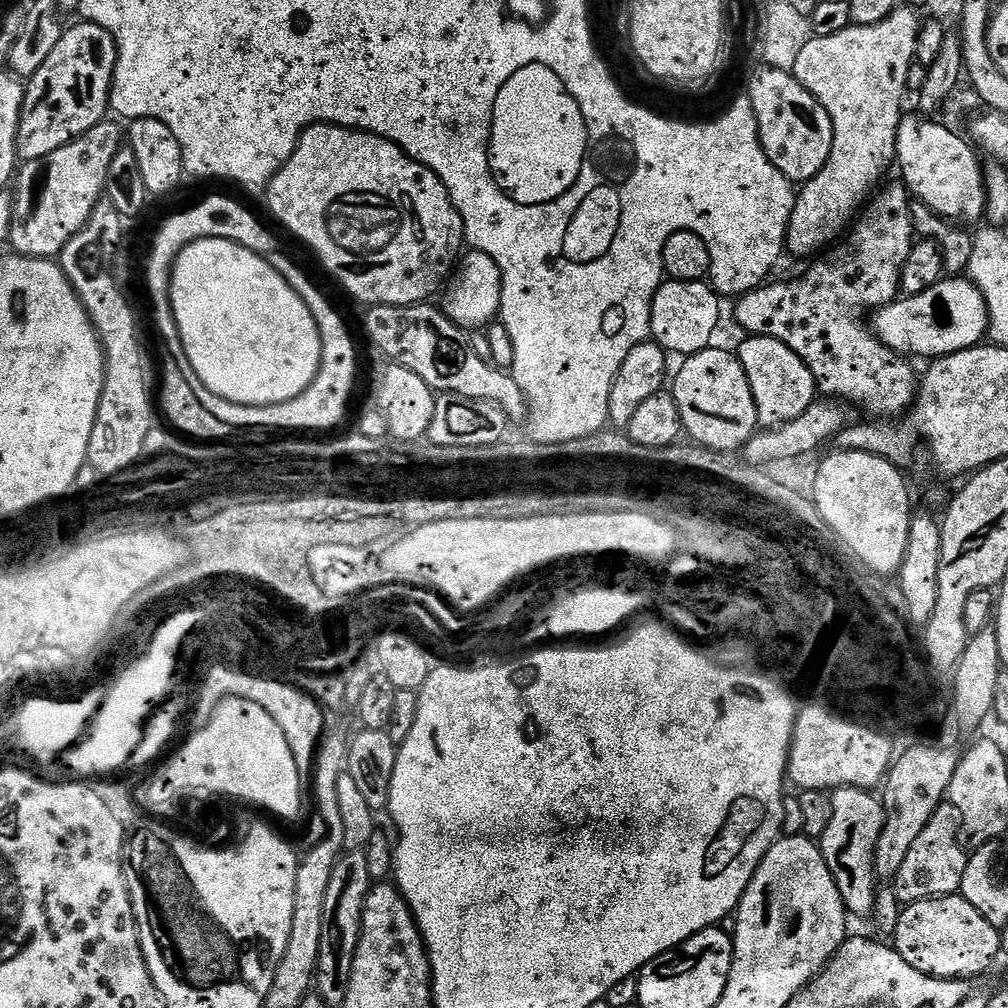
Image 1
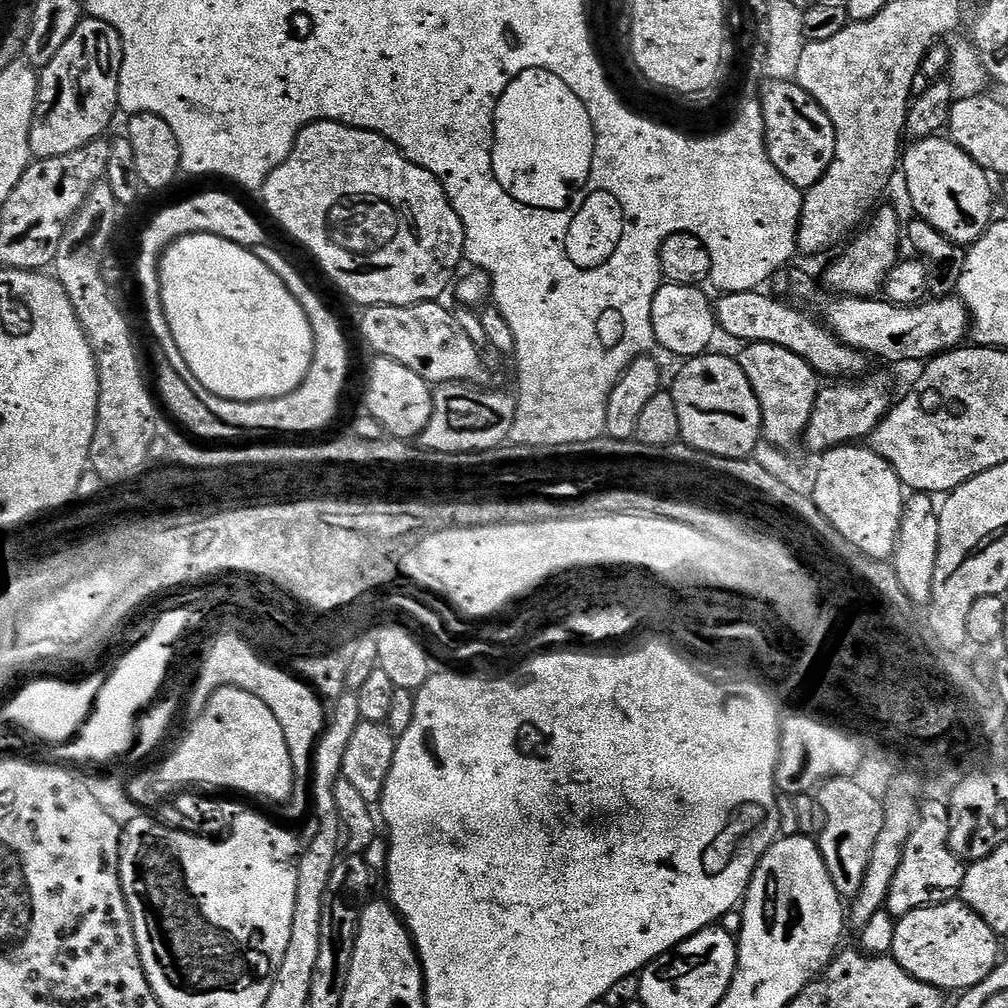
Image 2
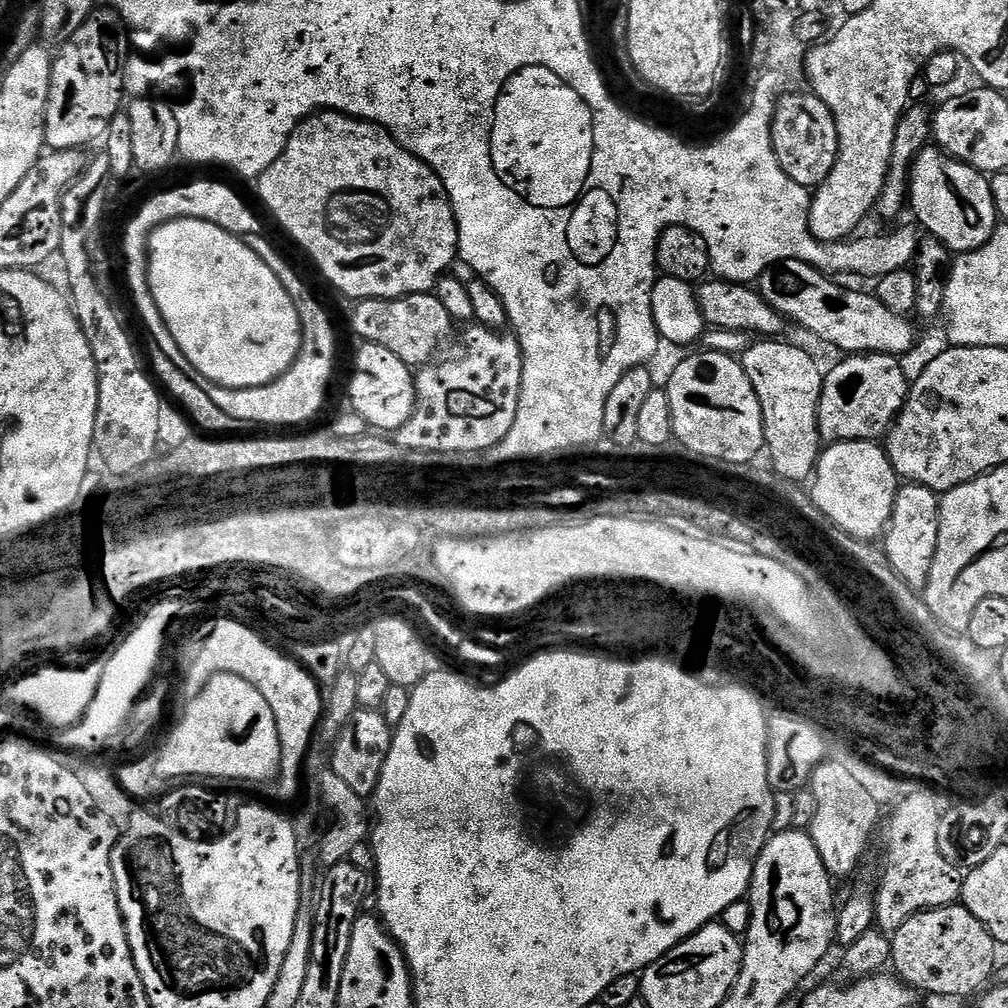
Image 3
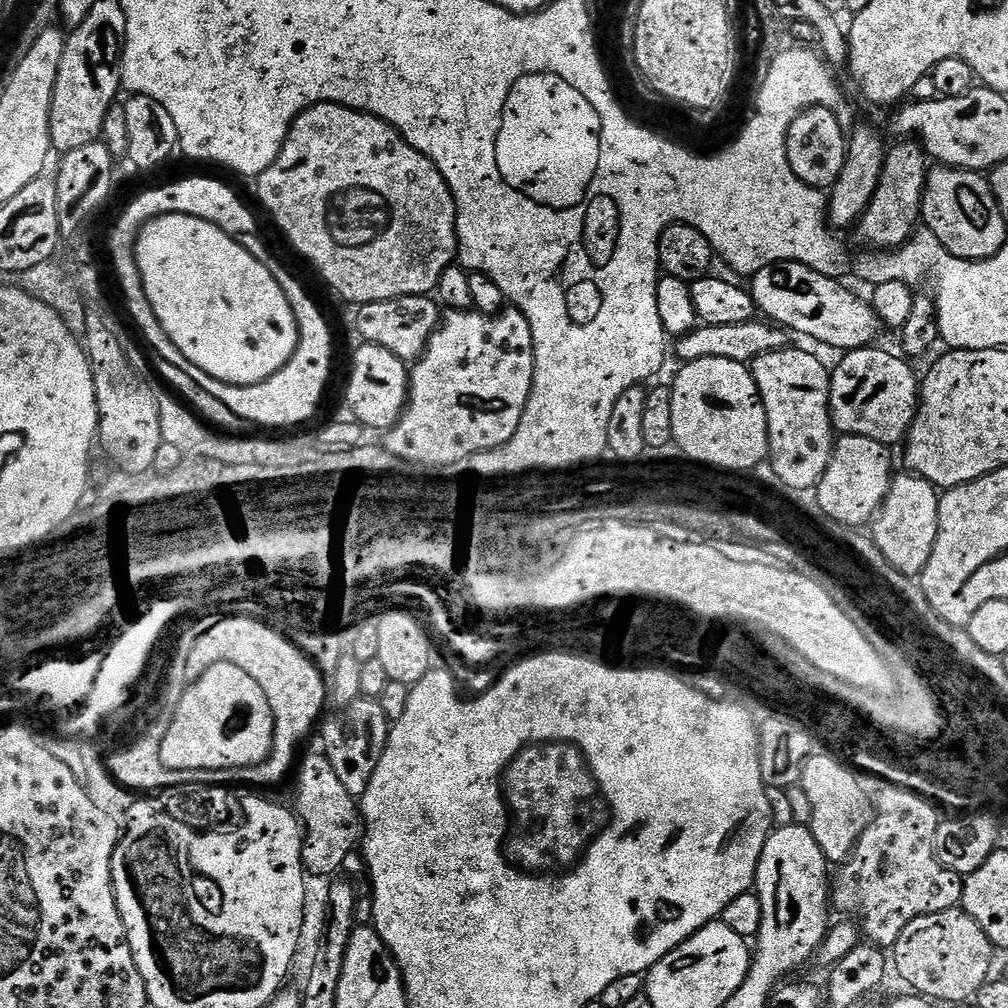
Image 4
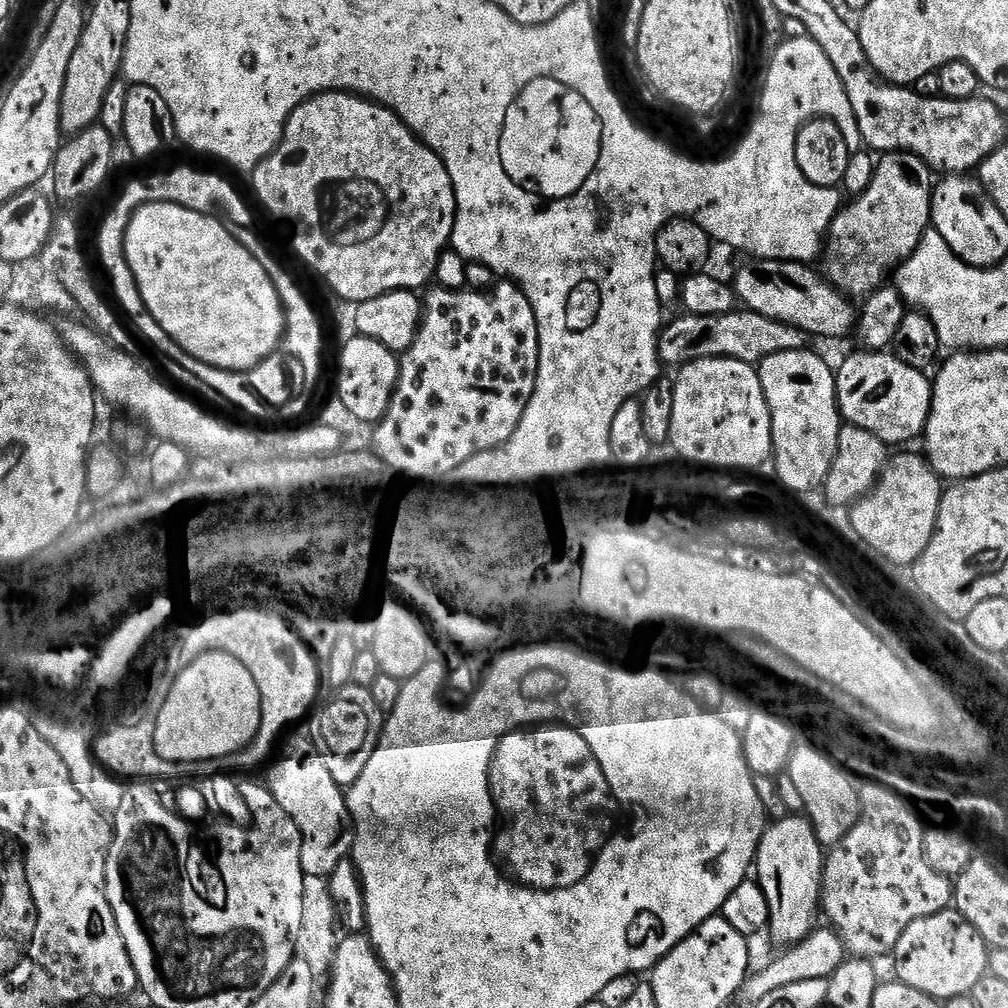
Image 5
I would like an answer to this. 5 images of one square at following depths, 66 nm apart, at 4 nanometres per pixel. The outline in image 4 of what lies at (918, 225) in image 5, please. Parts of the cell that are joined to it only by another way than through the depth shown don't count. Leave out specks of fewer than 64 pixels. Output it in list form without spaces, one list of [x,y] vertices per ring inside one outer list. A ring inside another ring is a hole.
[[[904,138],[887,149],[884,169],[874,198],[858,221],[860,236],[876,250],[891,250],[907,244],[921,223],[921,208],[930,171],[930,157],[915,139]]]

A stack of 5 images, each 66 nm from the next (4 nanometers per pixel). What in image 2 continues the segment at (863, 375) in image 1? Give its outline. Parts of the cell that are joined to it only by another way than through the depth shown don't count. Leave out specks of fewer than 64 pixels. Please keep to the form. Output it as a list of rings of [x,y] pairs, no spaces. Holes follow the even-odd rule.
[[[883,208],[871,217],[872,225],[870,220],[867,227],[843,249],[845,252],[825,270],[824,280],[833,288],[833,293],[872,298],[883,289],[889,270],[897,262],[896,251],[900,248],[900,240],[902,244],[902,220],[900,224],[899,214],[892,208]],[[757,290],[754,292],[726,292],[723,293],[719,297],[721,300],[718,299],[715,301],[714,307],[715,307],[715,314],[716,314],[716,322],[719,328],[719,331],[721,333],[733,336],[736,340],[744,340],[743,342],[747,342],[748,344],[777,344],[778,346],[782,346],[786,350],[790,350],[794,354],[798,354],[799,356],[804,359],[804,361],[807,362],[807,364],[817,372],[821,377],[824,376],[834,376],[830,378],[852,378],[855,377],[857,374],[860,374],[858,372],[862,371],[864,368],[864,360],[866,361],[865,353],[860,351],[857,348],[852,348],[848,345],[848,343],[844,343],[839,339],[839,337],[836,336],[835,332],[832,331],[831,328],[825,326],[819,319],[811,320],[810,317],[807,316],[806,313],[803,312],[803,307],[797,306],[795,303],[789,302],[787,299],[784,298],[777,298],[775,295],[769,294],[767,291],[764,290]]]

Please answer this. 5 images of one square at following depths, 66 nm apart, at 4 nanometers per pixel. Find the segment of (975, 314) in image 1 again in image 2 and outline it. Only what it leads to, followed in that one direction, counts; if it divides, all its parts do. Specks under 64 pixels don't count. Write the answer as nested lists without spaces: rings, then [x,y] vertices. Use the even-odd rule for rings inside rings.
[[[840,294],[832,299],[836,300],[830,301],[824,308],[823,319],[827,327],[850,347],[859,349],[869,357],[881,356],[892,364],[900,364],[903,360],[927,362],[941,352],[961,347],[970,332],[968,307],[955,295],[928,298],[913,308],[890,304],[884,298]]]

